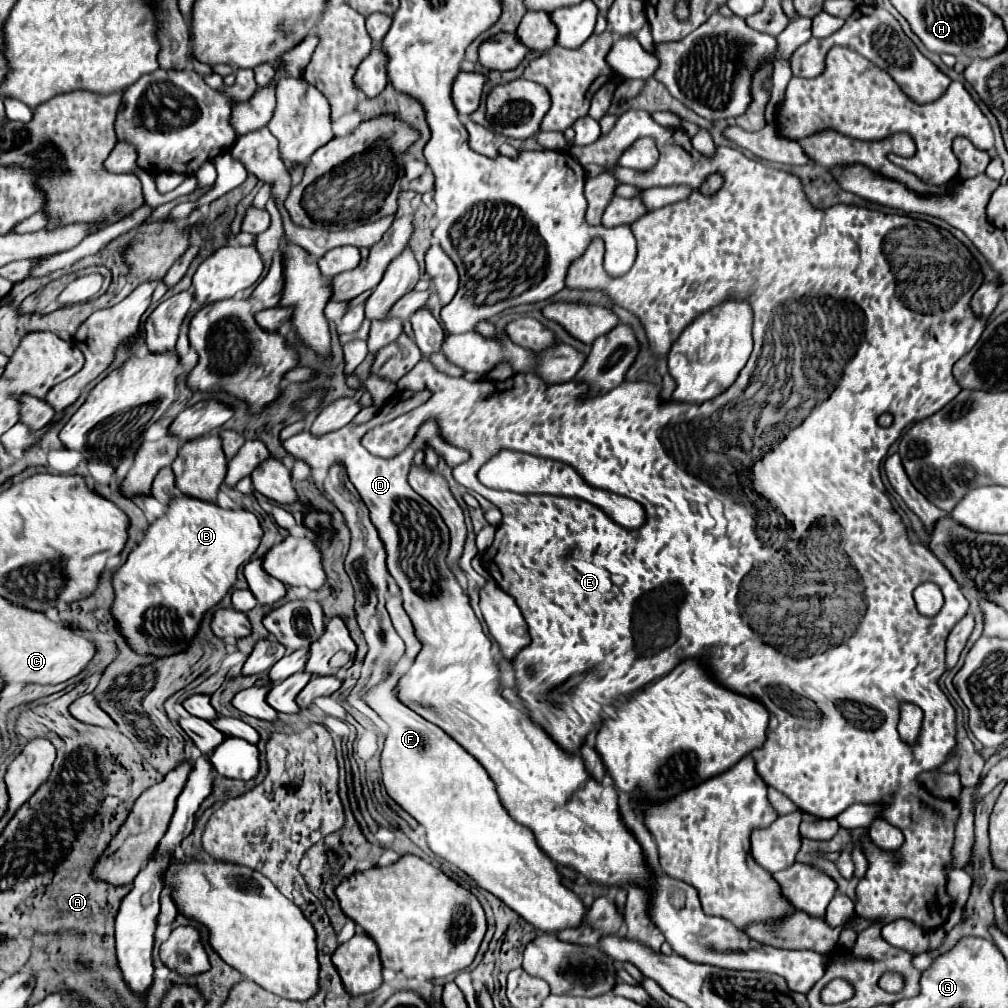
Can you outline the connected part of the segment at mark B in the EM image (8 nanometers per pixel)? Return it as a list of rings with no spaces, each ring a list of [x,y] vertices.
[[[180,496],[180,498],[174,498],[170,504],[168,504],[168,510],[162,518],[158,518],[144,534],[144,540],[130,552],[128,560],[114,572],[112,576],[112,586],[114,586],[114,604],[112,604],[112,616],[116,620],[116,628],[120,634],[124,634],[124,640],[126,644],[140,656],[154,656],[154,658],[166,658],[166,656],[172,656],[176,652],[184,652],[190,644],[190,640],[196,636],[198,628],[200,628],[200,622],[204,618],[204,614],[214,608],[216,604],[222,602],[222,598],[228,594],[228,590],[234,586],[236,582],[236,572],[238,568],[248,562],[254,554],[254,550],[258,548],[260,544],[260,538],[262,538],[262,528],[258,524],[258,518],[248,512],[248,510],[222,510],[220,506],[216,504],[206,504],[204,500],[196,500],[196,498],[188,498],[188,496]]]

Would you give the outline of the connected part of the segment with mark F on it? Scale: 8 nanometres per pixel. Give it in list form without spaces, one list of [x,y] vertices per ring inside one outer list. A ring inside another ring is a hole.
[[[398,676],[384,680],[376,684],[372,690],[368,690],[364,698],[366,704],[390,726],[390,732],[386,736],[386,744],[382,750],[382,764],[380,764],[382,784],[388,796],[396,804],[400,804],[420,826],[424,826],[428,836],[428,846],[434,854],[456,864],[470,878],[474,878],[480,888],[498,896],[508,908],[512,908],[528,924],[532,924],[538,930],[554,932],[554,934],[564,928],[582,926],[586,916],[586,908],[582,900],[568,886],[562,884],[556,864],[550,860],[546,852],[538,848],[532,830],[514,822],[510,814],[502,808],[500,796],[496,792],[496,784],[492,782],[484,766],[474,756],[470,756],[460,744],[456,744],[456,740],[452,740],[444,730],[440,730],[438,726],[430,724],[408,706],[404,706],[396,698],[396,692],[394,692],[396,684],[398,684]]]

